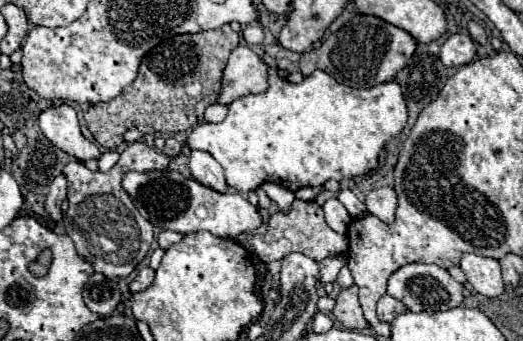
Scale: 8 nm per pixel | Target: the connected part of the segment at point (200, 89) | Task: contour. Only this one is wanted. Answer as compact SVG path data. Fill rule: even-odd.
M223 25L221 29L201 31L195 35L177 35L153 47L143 57L137 79L129 87L125 87L121 95L117 95L113 101L97 103L85 113L85 121L95 141L107 149L119 149L125 143L123 135L133 127L137 127L143 133L179 133L179 131L191 131L195 125L203 123L203 111L217 101L223 67L227 63L229 53L237 45L239 45L239 35L229 25Z

